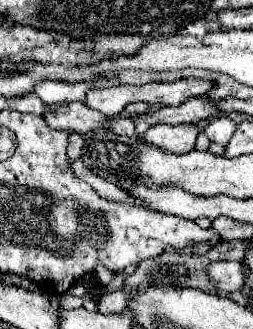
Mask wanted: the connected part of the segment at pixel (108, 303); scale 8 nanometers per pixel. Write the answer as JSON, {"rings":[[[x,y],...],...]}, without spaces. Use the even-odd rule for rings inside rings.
{"rings":[[[124,291],[104,293],[100,297],[100,303],[98,303],[100,313],[120,313],[126,307],[128,307],[128,295]]]}

